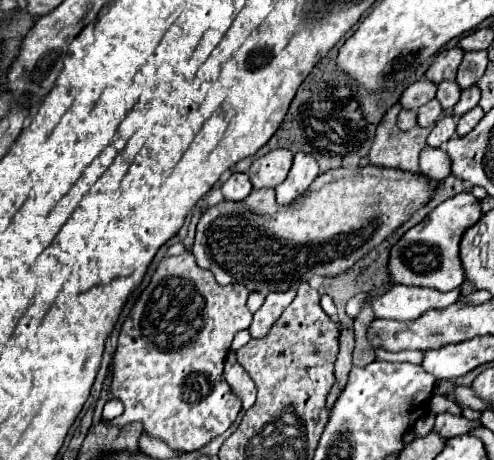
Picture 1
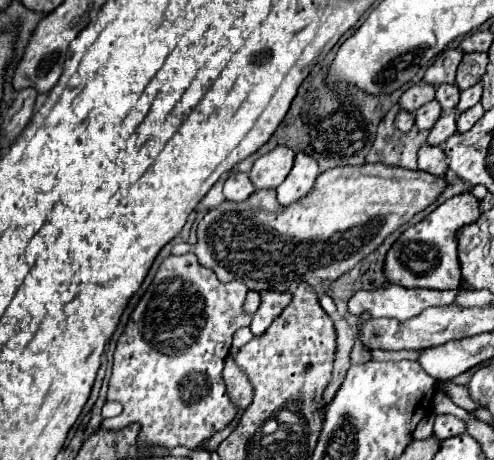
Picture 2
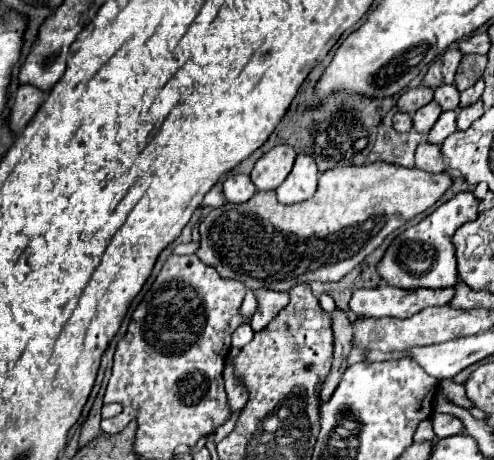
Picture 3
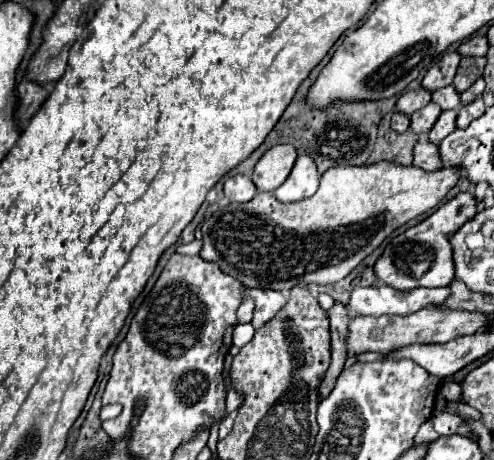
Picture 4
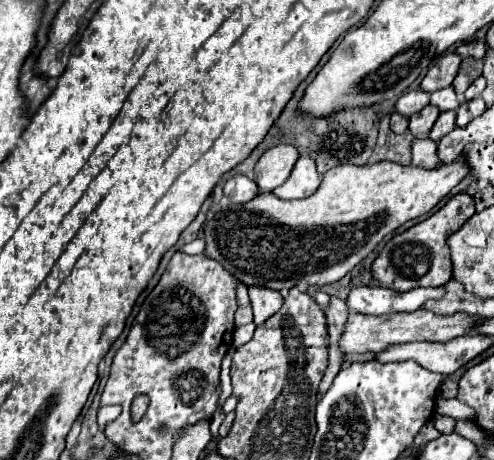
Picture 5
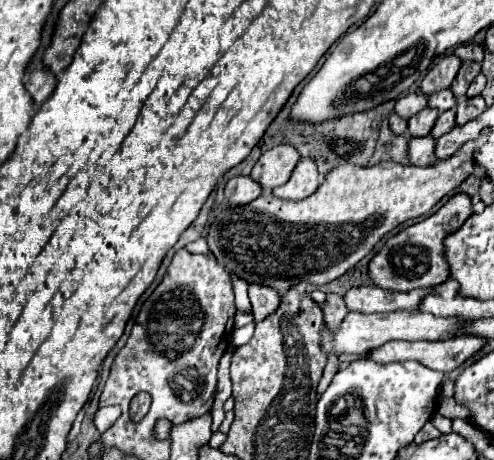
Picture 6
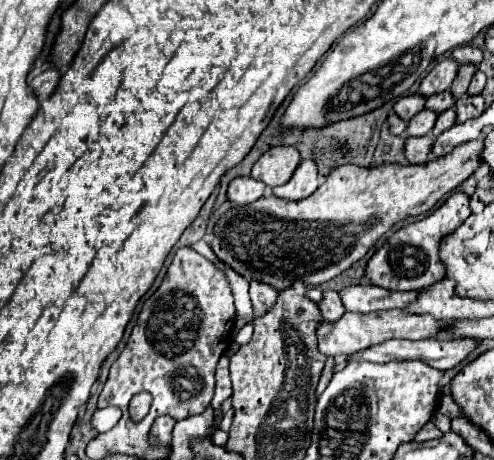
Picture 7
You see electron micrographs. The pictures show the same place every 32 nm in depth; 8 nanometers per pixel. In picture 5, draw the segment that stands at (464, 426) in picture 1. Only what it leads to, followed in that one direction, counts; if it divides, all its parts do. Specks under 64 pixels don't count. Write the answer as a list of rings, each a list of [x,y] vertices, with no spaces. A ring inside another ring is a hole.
[[[434,414],[432,416],[432,422],[434,422],[434,426],[436,426],[436,430],[440,432],[440,434],[450,434],[450,432],[454,432],[454,418],[450,418],[450,416],[442,416],[442,414]]]

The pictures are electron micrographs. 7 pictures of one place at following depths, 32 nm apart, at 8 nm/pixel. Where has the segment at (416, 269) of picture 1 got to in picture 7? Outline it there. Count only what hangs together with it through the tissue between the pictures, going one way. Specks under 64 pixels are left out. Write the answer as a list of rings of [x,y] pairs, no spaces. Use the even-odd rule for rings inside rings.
[[[454,192],[440,208],[436,208],[422,222],[408,224],[394,232],[390,240],[380,250],[376,250],[374,256],[368,260],[364,276],[372,284],[388,290],[420,290],[428,284],[434,284],[436,280],[442,280],[444,266],[438,260],[438,244],[446,234],[454,232],[470,216],[468,200],[470,198],[464,192]]]

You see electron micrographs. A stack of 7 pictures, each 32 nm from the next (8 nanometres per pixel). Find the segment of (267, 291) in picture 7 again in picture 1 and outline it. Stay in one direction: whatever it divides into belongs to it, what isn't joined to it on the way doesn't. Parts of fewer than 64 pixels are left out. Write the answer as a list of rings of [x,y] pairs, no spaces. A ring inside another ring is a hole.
[[[294,289],[285,292],[270,292],[262,304],[262,308],[254,314],[254,320],[250,324],[252,338],[260,338],[268,334],[268,328],[280,318],[284,308],[294,300],[296,291]]]

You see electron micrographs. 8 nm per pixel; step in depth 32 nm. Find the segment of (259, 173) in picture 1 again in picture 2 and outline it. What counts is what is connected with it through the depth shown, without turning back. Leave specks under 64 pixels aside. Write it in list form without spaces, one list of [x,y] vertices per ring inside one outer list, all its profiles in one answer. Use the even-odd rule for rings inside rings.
[[[278,146],[268,154],[260,156],[248,174],[252,184],[258,190],[278,188],[284,182],[284,178],[290,174],[294,156],[296,152],[292,152],[292,148],[286,148],[286,146]]]

